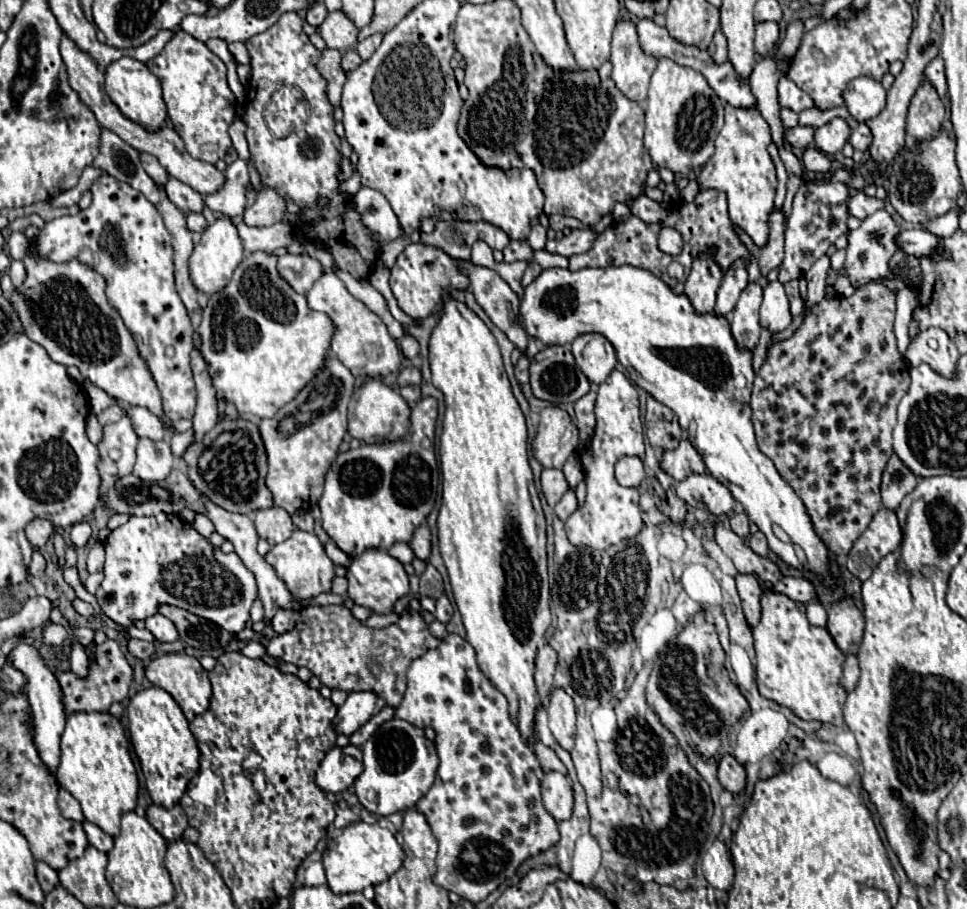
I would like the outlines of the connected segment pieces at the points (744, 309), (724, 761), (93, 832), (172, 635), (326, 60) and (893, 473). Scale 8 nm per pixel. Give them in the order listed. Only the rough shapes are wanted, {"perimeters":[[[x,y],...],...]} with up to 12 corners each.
{"perimeters":[[[749,283],[731,315],[739,347],[759,341],[763,289]],[[733,755],[721,757],[719,781],[733,795],[743,791],[743,765]],[[83,821],[89,843],[99,851],[113,849],[113,837],[97,825]],[[155,613],[145,619],[145,627],[159,641],[175,641],[175,625]],[[325,49],[319,71],[327,79],[333,107],[341,103],[347,73],[341,67],[341,51]],[[891,455],[881,483],[883,505],[897,509],[917,485],[915,475]]]}

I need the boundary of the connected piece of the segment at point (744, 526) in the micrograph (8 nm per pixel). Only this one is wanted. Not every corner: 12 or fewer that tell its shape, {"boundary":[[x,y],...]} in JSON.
{"boundary":[[743,511],[729,515],[729,525],[739,537],[749,535],[749,519]]}

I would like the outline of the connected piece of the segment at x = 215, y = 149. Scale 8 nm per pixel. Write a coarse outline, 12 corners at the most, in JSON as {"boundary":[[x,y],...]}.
{"boundary":[[175,31],[147,61],[187,153],[231,147],[225,63]]}

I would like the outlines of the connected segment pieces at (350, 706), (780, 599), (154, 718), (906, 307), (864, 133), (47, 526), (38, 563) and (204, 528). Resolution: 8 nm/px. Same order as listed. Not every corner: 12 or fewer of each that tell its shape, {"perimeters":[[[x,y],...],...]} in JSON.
{"perimeters":[[[349,693],[335,719],[337,733],[351,735],[375,711],[379,695]],[[765,591],[759,693],[843,725],[845,655],[805,605]],[[167,691],[131,697],[127,717],[151,801],[173,807],[199,749]],[[900,278],[885,279],[896,293],[895,335],[899,353],[909,345],[907,327],[915,291]],[[861,123],[849,137],[857,151],[867,151],[871,131]],[[33,519],[27,527],[27,539],[43,547],[55,527],[49,519]],[[35,551],[29,573],[41,577],[45,571],[45,559],[39,551]],[[195,515],[191,523],[197,533],[209,537],[215,529],[205,515]]]}

